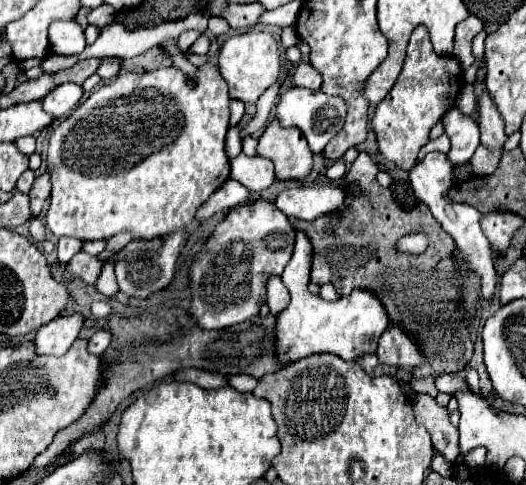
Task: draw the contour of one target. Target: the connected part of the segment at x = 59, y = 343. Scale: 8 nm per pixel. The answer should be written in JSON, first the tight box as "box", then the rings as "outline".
{"box":[34,315,82,355],"outline":[[[60,315],[50,323],[42,325],[34,337],[34,351],[46,355],[64,355],[78,339],[82,329],[80,315]]]}

